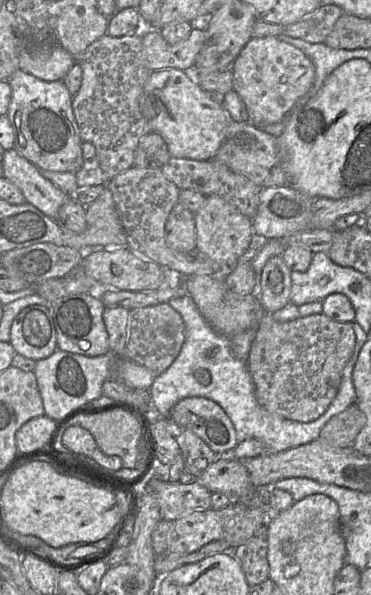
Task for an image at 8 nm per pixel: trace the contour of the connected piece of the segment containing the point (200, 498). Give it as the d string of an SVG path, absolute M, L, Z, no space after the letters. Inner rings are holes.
M163 481L161 520L176 521L196 510L212 507L212 493L198 482L190 484Z

